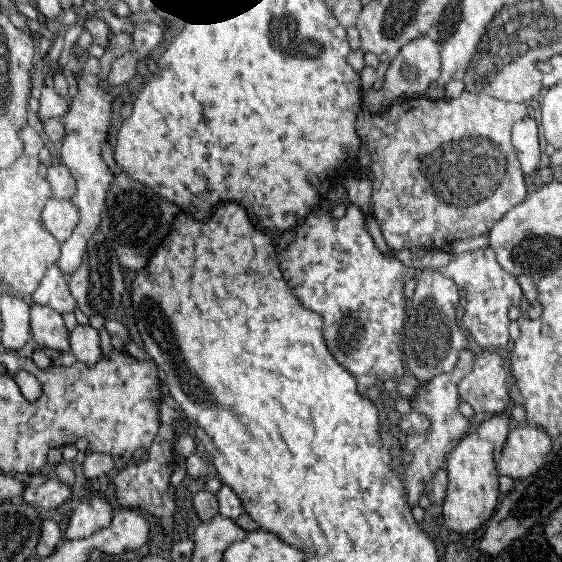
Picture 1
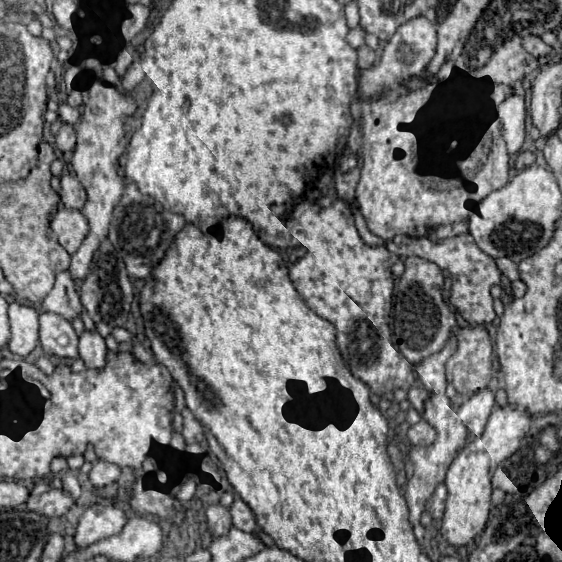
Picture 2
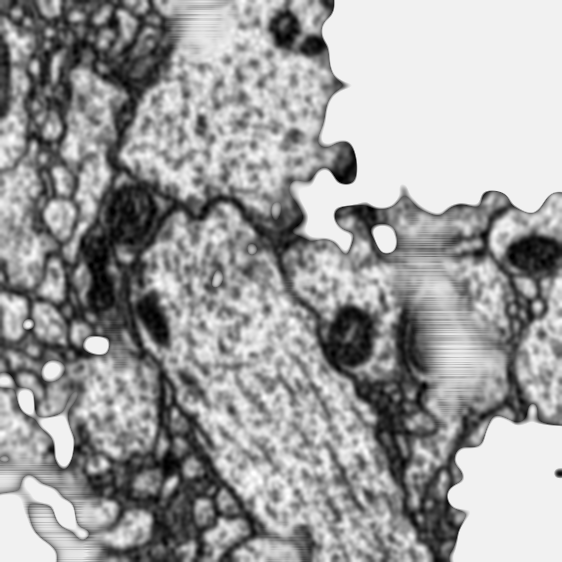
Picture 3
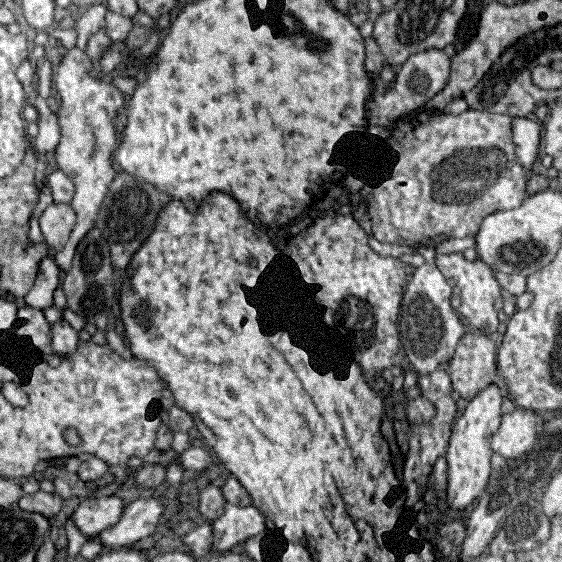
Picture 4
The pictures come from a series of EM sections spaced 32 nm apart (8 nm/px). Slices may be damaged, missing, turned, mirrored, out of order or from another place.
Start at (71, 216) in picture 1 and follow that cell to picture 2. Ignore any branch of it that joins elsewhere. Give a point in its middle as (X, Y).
(71, 227)

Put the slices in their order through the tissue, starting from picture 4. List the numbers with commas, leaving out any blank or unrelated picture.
4, 3, 2, 1

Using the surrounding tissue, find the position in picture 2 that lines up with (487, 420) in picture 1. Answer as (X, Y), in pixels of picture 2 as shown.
(469, 401)

